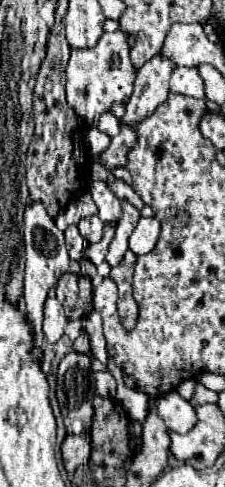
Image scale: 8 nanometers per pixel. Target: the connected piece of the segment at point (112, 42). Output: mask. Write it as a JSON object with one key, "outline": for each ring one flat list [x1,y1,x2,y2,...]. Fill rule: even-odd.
{"outline":[[122,31,104,33,94,47,72,49,68,67,66,67,66,95,72,109,92,127,98,125,98,119,104,111,110,111,112,103,126,103,132,95,132,83,136,79,136,69,130,61,130,45]]}

